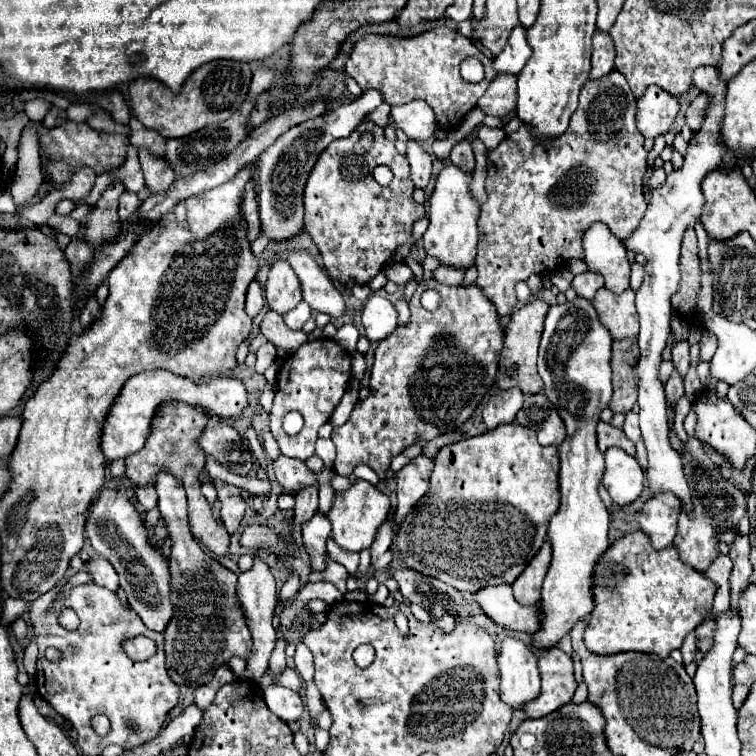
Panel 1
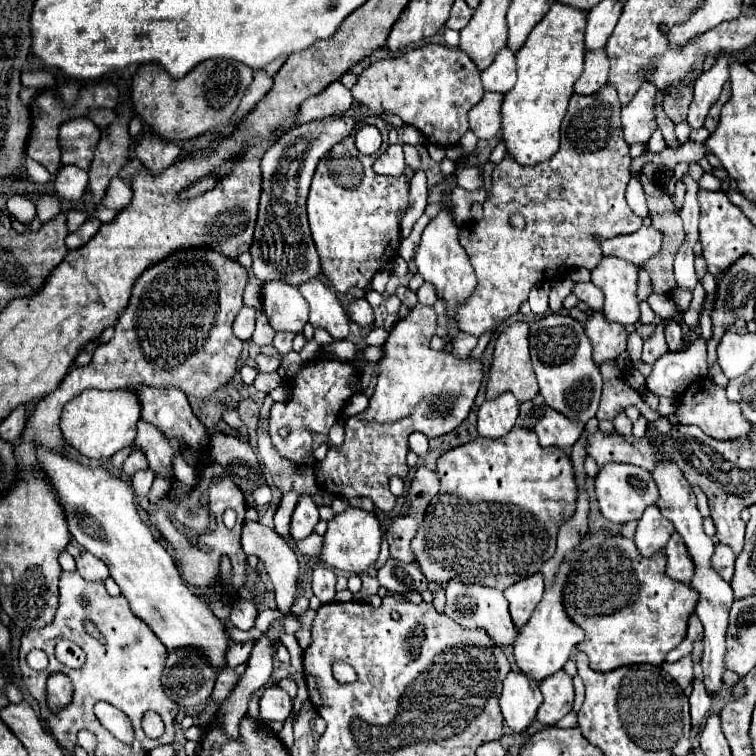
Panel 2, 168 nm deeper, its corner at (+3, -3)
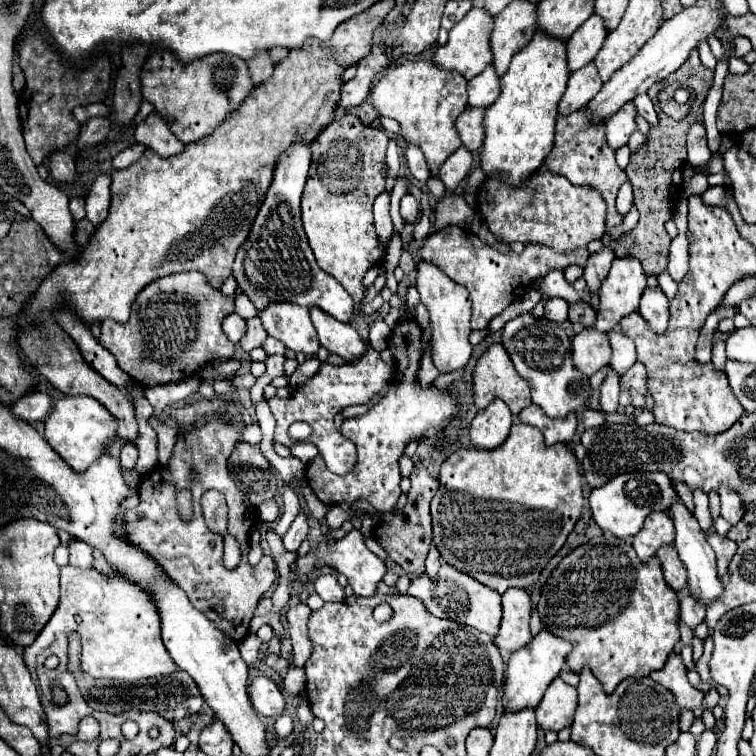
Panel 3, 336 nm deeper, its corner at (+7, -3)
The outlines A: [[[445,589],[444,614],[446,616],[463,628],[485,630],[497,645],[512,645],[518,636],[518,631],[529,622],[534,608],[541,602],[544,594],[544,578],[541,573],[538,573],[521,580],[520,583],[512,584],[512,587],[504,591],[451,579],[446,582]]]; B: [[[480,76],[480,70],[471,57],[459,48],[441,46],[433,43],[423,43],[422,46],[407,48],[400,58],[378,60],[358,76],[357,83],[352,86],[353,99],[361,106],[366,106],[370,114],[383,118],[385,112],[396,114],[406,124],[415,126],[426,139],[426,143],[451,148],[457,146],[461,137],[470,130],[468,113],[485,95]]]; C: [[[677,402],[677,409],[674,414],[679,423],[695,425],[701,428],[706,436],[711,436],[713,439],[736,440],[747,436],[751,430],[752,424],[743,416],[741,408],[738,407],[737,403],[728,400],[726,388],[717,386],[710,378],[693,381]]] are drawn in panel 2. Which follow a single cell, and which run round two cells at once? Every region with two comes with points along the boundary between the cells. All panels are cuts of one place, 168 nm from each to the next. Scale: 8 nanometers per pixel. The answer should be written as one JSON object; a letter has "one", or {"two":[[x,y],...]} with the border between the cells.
{"A":{"two":[[504,591],[503,594],[507,601],[512,623],[518,630]]},"B":"one","C":"one"}

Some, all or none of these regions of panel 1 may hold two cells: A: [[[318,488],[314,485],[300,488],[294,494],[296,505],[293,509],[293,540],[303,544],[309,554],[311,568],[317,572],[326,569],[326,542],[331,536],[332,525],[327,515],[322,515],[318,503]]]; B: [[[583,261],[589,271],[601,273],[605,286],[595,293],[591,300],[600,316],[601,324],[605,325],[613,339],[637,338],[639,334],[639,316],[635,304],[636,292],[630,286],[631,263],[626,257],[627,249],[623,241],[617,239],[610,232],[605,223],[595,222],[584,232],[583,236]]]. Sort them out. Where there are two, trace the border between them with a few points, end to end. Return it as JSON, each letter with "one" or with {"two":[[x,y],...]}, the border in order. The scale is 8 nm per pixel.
{"A":{"two":[[317,509],[300,526],[303,543]]},"B":{"two":[[604,286],[616,293],[629,288]]}}

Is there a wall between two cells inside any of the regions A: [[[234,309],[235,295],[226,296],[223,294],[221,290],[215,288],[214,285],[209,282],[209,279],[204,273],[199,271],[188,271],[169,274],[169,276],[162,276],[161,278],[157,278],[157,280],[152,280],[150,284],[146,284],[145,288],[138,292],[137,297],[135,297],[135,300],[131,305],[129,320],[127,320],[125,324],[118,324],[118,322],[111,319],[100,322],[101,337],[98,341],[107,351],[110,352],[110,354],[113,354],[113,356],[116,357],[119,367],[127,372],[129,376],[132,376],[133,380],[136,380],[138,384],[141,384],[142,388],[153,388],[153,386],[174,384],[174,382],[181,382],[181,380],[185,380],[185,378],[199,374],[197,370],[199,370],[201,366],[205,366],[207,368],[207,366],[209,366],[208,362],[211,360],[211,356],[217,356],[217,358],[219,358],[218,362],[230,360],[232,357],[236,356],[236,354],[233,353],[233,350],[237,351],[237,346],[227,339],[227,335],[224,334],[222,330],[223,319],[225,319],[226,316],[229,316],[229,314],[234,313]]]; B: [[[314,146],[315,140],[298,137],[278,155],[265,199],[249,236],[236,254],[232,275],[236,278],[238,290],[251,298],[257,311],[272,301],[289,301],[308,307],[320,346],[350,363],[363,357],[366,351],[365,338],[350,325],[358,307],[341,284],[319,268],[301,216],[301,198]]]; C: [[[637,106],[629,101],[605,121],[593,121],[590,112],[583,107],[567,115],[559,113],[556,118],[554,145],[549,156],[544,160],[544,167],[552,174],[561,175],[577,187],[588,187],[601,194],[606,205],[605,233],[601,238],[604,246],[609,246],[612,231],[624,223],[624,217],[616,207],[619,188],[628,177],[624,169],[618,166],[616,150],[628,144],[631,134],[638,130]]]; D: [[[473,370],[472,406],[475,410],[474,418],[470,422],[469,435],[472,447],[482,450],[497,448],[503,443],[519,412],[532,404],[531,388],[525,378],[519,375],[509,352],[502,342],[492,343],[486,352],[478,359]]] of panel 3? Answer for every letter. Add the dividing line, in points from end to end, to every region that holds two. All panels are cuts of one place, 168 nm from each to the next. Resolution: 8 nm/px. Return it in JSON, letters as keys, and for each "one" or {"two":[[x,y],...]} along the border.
{"A":"one","B":{"two":[[308,307],[313,304],[317,305],[330,315],[349,323]]},"C":{"two":[[604,121],[606,141],[615,150]]},"D":{"two":[[475,411],[483,409],[493,399],[500,398],[515,417]]}}

